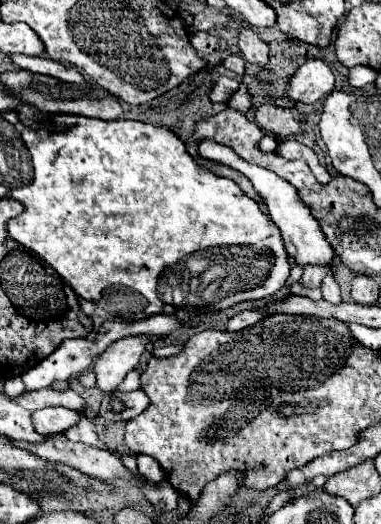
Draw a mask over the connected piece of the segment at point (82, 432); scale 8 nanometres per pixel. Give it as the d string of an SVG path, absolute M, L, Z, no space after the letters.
M75 410L79 414L79 420L77 424L73 424L69 430L65 430L63 434L71 440L71 442L83 442L83 444L89 444L89 446L97 446L97 448L103 448L103 450L109 450L107 444L99 438L97 430L95 430L95 424L93 420L87 416L85 410Z

